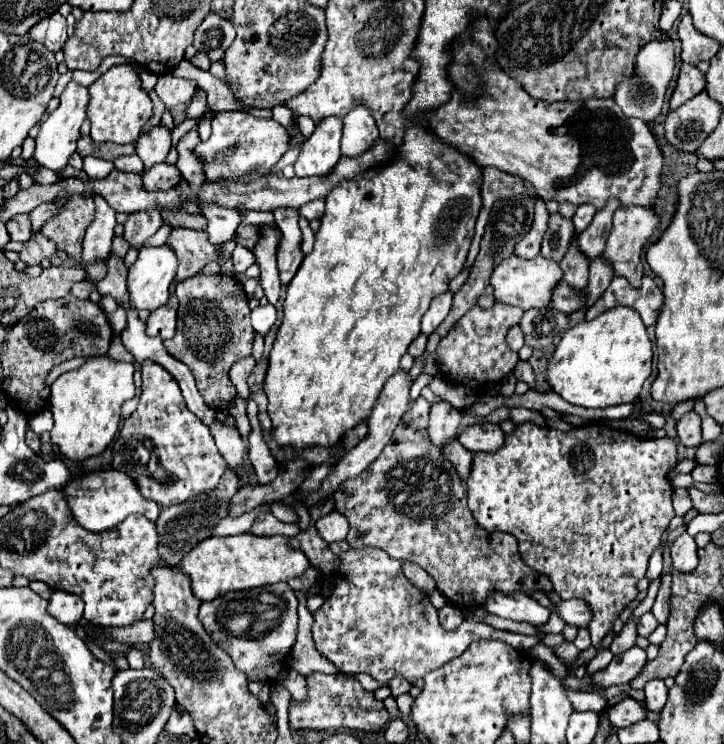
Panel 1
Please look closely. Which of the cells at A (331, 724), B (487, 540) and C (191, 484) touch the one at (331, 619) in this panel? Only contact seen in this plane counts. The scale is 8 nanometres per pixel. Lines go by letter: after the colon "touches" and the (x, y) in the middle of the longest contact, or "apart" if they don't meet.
A: touches (345, 674)
B: touches (381, 549)
C: apart

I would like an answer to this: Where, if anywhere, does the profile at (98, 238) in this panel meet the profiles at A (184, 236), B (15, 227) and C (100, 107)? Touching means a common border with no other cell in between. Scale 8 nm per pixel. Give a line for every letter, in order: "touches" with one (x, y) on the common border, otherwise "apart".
A: apart
B: apart
C: apart

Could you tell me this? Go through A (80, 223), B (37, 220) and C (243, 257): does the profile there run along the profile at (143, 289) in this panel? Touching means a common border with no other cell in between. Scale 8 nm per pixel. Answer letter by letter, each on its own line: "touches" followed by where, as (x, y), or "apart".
A: apart
B: apart
C: apart

